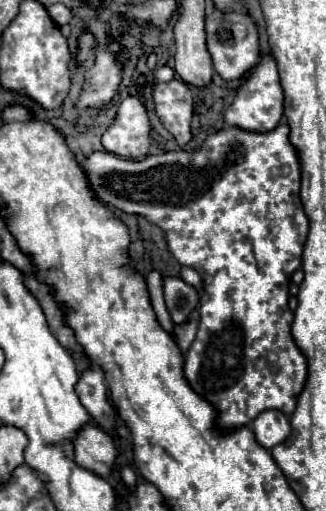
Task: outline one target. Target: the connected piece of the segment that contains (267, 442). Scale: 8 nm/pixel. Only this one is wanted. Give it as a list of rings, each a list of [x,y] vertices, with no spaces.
[[[271,409],[271,411],[263,411],[253,421],[253,433],[265,449],[273,449],[275,445],[283,443],[291,435],[291,425],[281,411]]]

